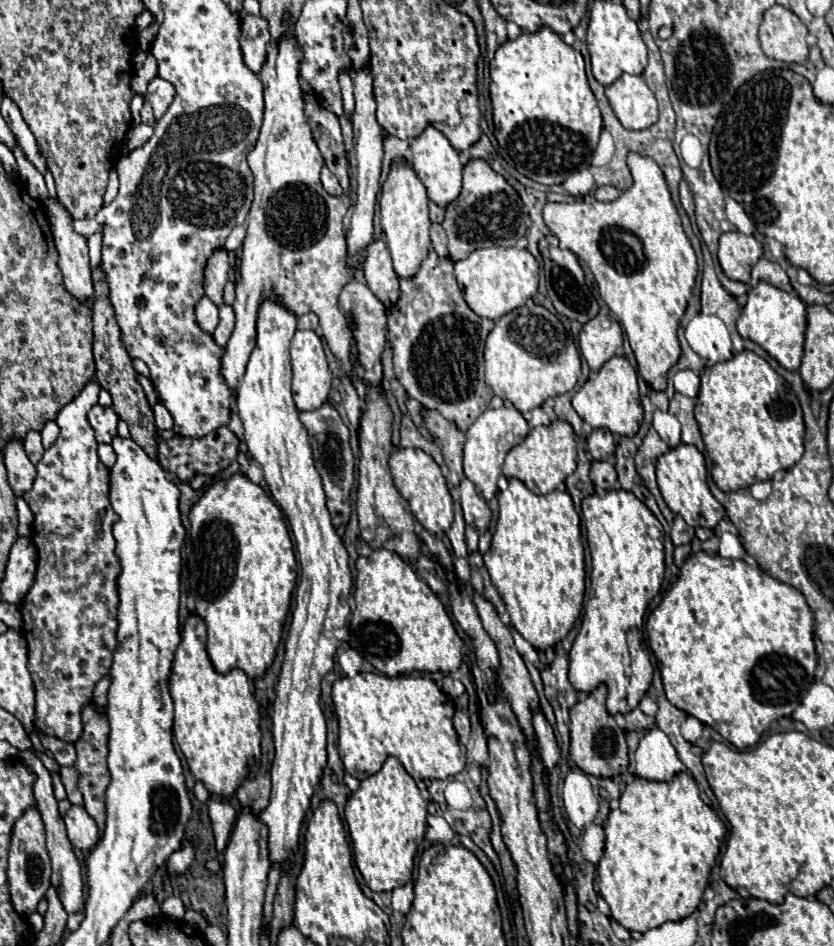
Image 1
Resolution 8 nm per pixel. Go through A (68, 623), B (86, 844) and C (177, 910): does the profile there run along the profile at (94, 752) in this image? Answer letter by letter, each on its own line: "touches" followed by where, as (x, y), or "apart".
A: touches (82, 721)
B: touches (92, 817)
C: apart

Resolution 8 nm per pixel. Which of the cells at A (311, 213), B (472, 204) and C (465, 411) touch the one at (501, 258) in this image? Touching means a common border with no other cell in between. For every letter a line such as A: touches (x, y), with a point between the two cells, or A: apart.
A: apart
B: touches (486, 247)
C: touches (465, 299)

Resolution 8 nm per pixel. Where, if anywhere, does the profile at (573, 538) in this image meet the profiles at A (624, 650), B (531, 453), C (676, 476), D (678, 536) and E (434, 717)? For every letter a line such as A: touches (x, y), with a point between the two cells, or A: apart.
A: touches (582, 609)
B: touches (529, 488)
C: apart
D: apart
E: apart

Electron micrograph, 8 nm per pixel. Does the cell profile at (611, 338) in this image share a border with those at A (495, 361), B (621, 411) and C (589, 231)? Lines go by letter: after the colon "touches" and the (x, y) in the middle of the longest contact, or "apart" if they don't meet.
A: touches (577, 348)
B: touches (605, 362)
C: touches (619, 323)

